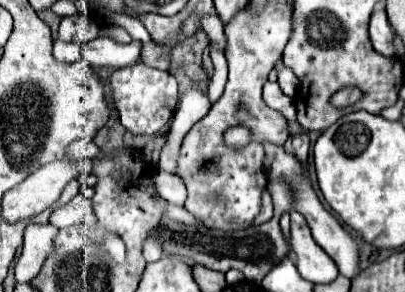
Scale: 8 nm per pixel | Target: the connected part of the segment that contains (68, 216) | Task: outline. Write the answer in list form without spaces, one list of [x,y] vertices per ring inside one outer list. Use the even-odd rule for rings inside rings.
[[[77,195],[63,209],[55,209],[51,213],[49,221],[51,221],[51,225],[55,225],[59,229],[81,225],[81,223],[97,227],[97,217],[93,213],[93,203],[85,195]]]

